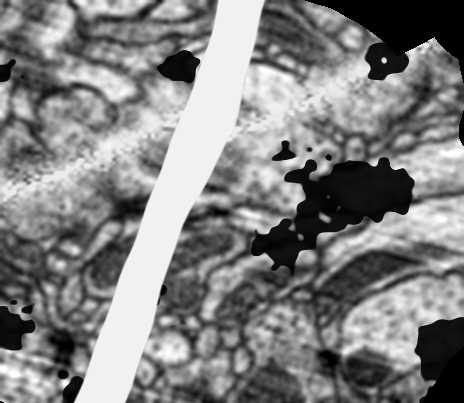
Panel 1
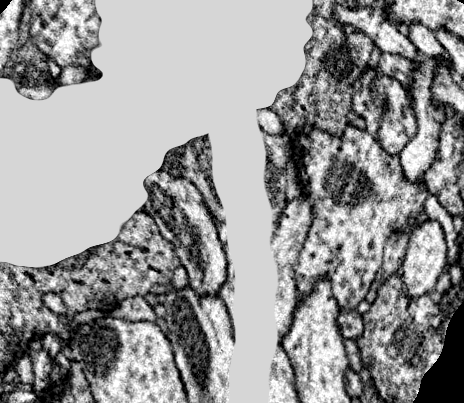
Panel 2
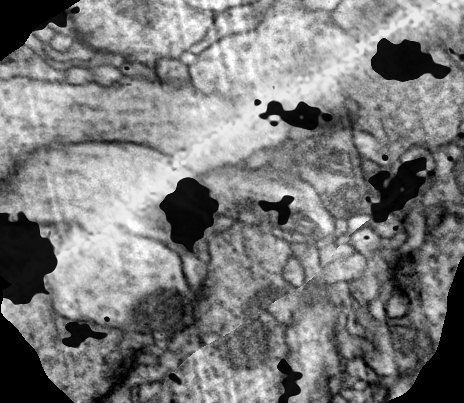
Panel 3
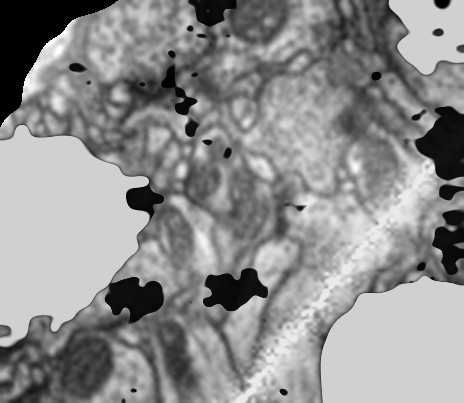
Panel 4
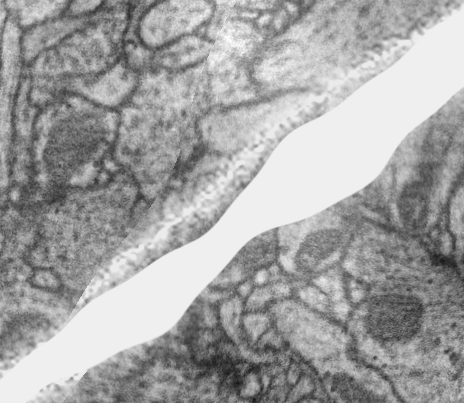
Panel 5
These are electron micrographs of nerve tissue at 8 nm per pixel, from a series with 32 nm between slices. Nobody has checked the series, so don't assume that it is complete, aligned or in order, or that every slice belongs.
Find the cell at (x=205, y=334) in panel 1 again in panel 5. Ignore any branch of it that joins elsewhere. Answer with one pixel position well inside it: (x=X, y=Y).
(x=315, y=299)

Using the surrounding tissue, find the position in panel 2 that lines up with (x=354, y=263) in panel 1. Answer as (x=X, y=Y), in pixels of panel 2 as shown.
(x=203, y=335)

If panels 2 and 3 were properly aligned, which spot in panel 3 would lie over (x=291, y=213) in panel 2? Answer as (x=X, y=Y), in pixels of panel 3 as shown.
(x=272, y=134)

